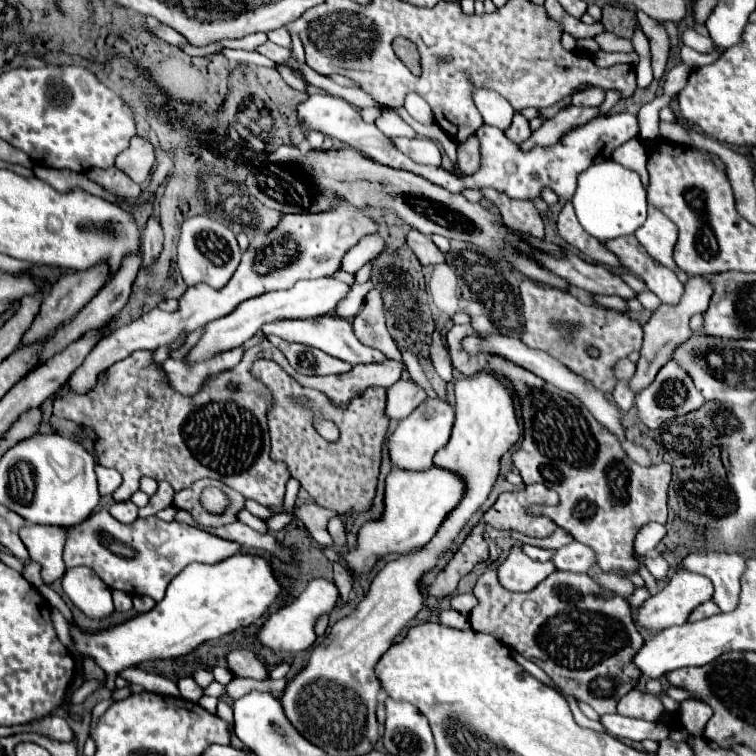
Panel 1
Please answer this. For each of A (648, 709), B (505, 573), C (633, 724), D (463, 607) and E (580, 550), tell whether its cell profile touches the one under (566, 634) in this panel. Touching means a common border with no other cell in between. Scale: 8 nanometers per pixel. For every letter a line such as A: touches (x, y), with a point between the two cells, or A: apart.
A: touches (623, 696)
B: touches (519, 591)
C: touches (608, 713)
D: touches (476, 603)
E: touches (571, 571)

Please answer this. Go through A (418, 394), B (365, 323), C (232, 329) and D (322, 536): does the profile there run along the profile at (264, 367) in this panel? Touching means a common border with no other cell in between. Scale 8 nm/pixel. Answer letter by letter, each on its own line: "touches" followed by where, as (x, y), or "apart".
A: touches (385, 407)
B: apart
C: apart
D: touches (325, 507)

